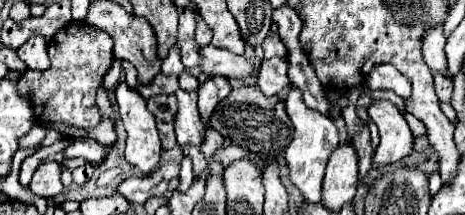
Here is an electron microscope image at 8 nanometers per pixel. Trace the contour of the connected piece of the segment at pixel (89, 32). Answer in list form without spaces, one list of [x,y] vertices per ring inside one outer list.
[[[71,22],[49,42],[51,66],[45,72],[23,74],[17,82],[19,96],[25,96],[35,112],[35,120],[47,112],[47,124],[69,124],[75,128],[95,128],[101,122],[95,104],[95,90],[113,62],[113,40],[103,30],[87,22]]]

